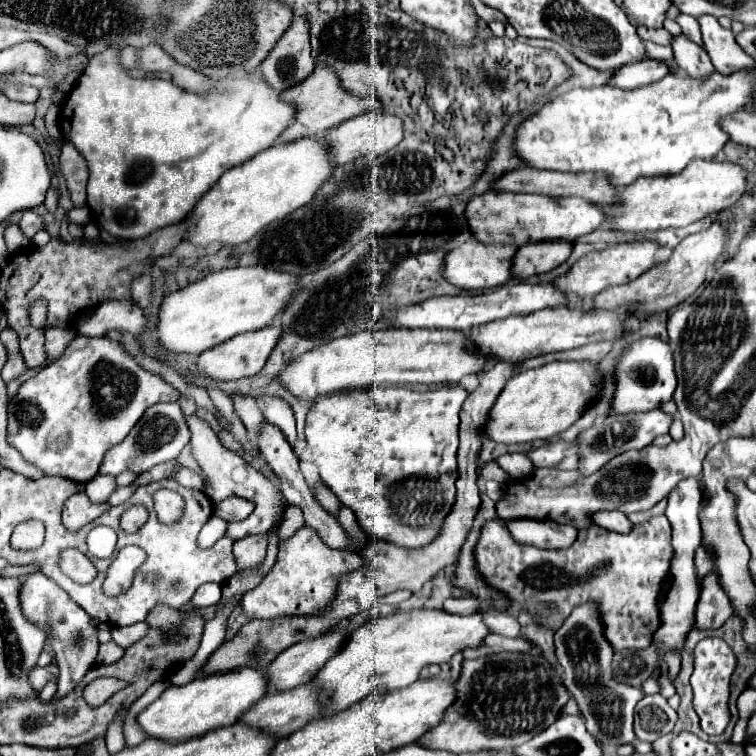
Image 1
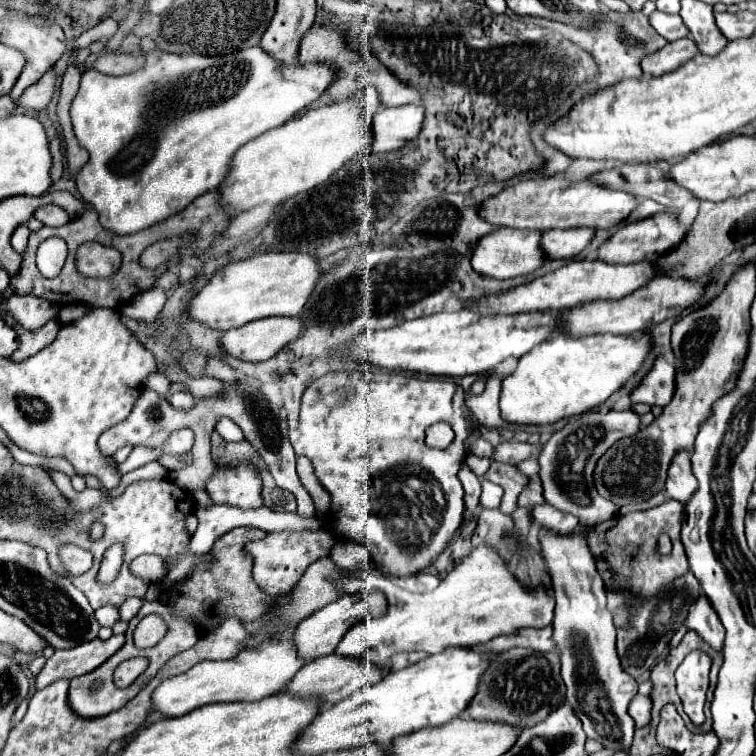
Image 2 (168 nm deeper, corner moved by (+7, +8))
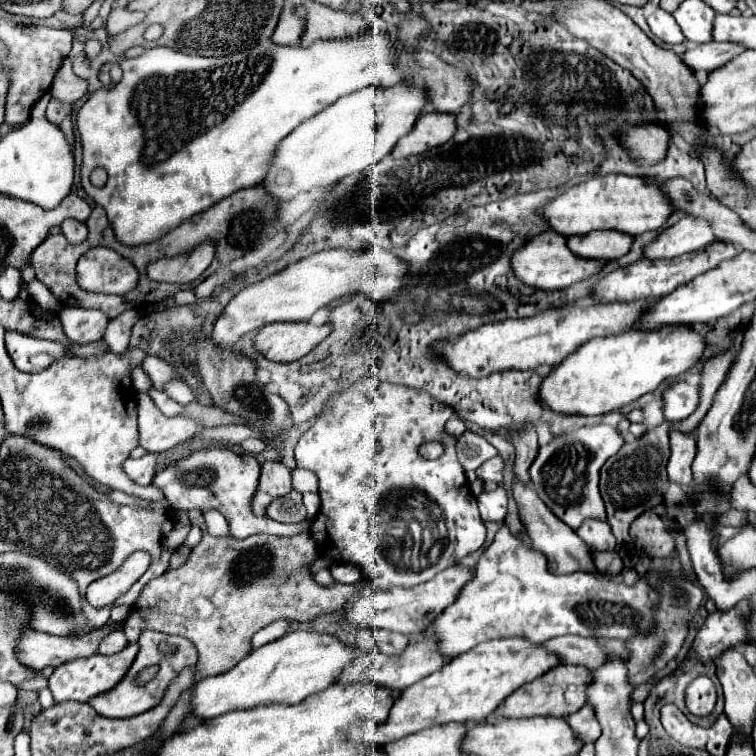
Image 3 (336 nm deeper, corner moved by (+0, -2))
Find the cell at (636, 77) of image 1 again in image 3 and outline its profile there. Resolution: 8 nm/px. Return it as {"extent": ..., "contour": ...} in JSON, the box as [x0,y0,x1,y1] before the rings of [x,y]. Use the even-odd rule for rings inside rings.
{"extent":[682,42,746,72],"contour":[[[708,42],[698,48],[688,50],[682,58],[694,72],[698,72],[698,70],[712,72],[712,70],[724,66],[724,62],[728,62],[736,54],[742,54],[744,50],[746,48],[736,46],[736,42]]]}

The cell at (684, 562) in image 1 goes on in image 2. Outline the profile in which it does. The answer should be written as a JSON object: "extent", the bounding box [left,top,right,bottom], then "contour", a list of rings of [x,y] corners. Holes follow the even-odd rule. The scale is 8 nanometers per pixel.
{"extent":[667,452,697,506],"contour":[[[679,452],[671,466],[669,466],[669,476],[667,476],[667,494],[669,498],[681,502],[683,506],[689,502],[689,496],[693,496],[693,492],[697,490],[697,480],[691,472],[691,464],[689,464],[689,454],[687,452]]]}

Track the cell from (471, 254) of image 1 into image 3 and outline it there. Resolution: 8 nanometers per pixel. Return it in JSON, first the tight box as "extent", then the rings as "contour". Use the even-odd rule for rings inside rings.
{"extent":[512,230,610,290],"contour":[[[548,230],[548,232],[534,236],[524,246],[520,246],[520,250],[516,250],[516,254],[512,256],[512,268],[514,268],[516,276],[522,282],[526,282],[528,286],[534,286],[540,290],[562,290],[562,288],[568,288],[576,282],[590,278],[592,274],[598,274],[606,264],[610,264],[610,260],[580,258],[580,256],[572,254],[568,250],[566,240],[568,238],[564,234],[556,234],[554,230]]]}

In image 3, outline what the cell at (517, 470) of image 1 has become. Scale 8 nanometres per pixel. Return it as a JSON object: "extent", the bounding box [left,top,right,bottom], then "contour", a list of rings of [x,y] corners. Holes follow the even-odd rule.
{"extent":[456,430,498,472],"contour":[[[466,430],[464,434],[458,436],[456,454],[458,454],[458,460],[464,466],[464,470],[470,472],[470,470],[476,470],[478,466],[482,466],[486,460],[494,458],[498,452],[480,434]]]}

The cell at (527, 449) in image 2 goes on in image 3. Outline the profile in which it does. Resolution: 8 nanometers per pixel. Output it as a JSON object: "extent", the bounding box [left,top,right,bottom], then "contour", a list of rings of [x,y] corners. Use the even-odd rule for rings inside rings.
{"extent":[476,456,504,484],"contour":[[[500,456],[484,462],[478,470],[476,470],[476,476],[484,482],[496,482],[500,484],[502,482],[502,470],[504,470],[504,460]]]}

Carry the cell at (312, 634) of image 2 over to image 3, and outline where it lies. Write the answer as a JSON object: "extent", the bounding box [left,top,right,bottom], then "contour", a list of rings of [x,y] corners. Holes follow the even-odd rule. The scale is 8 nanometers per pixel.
{"extent":[344,564,474,636],"contour":[[[456,564],[456,566],[436,574],[434,580],[412,586],[412,588],[392,588],[388,592],[376,590],[372,596],[356,600],[354,606],[346,606],[344,608],[346,620],[352,622],[354,626],[362,626],[362,628],[386,628],[386,630],[400,632],[406,636],[420,634],[428,626],[428,622],[432,622],[432,618],[442,614],[458,598],[464,584],[468,584],[472,580],[472,570],[474,568]]]}

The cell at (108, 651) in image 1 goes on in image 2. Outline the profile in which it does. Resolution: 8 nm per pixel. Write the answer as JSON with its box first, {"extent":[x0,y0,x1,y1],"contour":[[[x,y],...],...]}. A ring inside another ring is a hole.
{"extent":[35,636,125,690],"contour":[[[111,636],[109,640],[95,638],[93,642],[79,644],[71,650],[55,650],[45,662],[43,670],[35,676],[35,688],[41,690],[59,678],[75,678],[101,666],[125,644],[125,636]]]}

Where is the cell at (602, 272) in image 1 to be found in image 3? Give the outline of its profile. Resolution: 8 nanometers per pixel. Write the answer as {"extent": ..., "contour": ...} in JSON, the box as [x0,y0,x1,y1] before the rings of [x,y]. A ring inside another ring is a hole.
{"extent":[646,216,714,258],"contour":[[[688,216],[664,230],[646,250],[646,258],[676,258],[692,250],[700,250],[714,240],[712,226],[706,218]]]}

